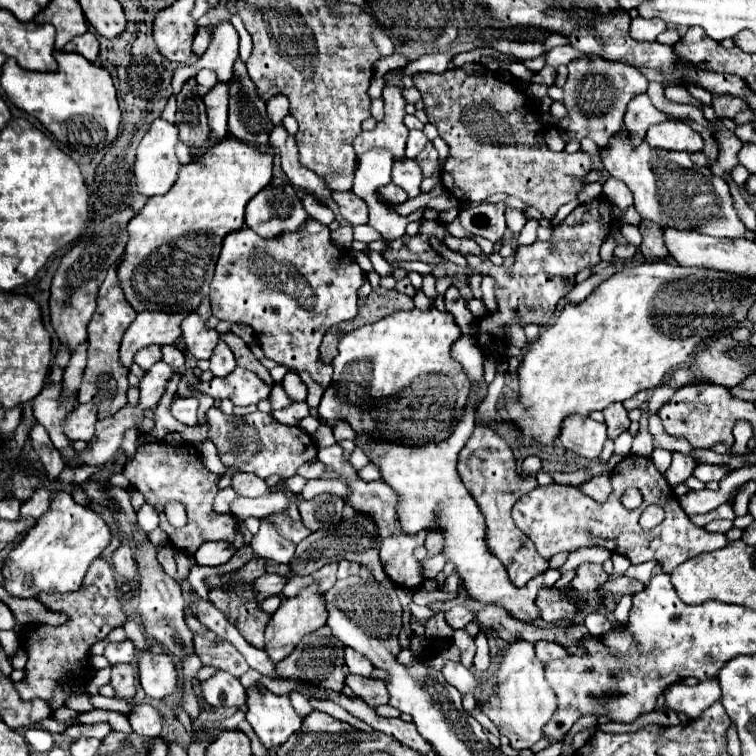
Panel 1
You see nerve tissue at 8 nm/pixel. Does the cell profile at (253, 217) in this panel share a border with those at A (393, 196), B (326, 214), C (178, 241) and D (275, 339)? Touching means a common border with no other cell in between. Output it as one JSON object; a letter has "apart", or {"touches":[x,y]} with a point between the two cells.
{"A":"apart","B":{"touches":[304,209]},"C":{"touches":[251,199]},"D":{"touches":[273,236]}}

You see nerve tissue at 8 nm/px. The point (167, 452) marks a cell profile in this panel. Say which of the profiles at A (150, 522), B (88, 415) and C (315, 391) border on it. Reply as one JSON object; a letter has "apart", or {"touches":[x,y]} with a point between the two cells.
{"A":{"touches":[155,510]},"B":"apart","C":"apart"}

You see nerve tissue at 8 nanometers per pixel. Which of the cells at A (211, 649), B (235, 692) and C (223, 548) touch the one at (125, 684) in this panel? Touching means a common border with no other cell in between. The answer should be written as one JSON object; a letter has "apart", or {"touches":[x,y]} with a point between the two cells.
{"A":"apart","B":"apart","C":"apart"}

